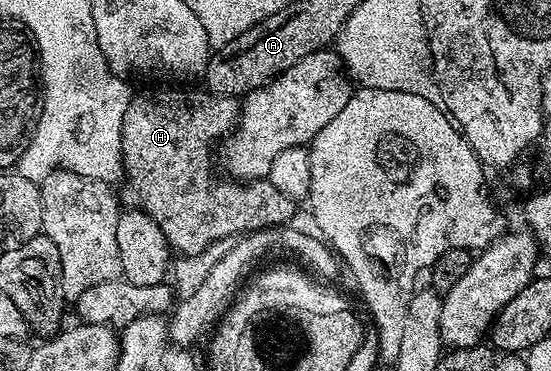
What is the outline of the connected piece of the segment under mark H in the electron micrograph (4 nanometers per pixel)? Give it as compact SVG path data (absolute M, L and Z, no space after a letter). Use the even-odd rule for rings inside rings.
M158 87L155 88L158 89L155 91L155 93L138 93L135 92L133 96L130 98L130 102L128 103L128 111L124 111L124 119L122 120L122 167L124 170L124 177L125 180L130 180L130 182L126 185L126 193L128 196L130 196L130 202L129 204L131 206L137 207L142 210L142 212L147 213L148 216L153 219L155 223L161 227L161 229L164 231L164 235L166 236L166 241L170 244L171 250L175 254L178 255L189 255L191 253L202 253L206 248L208 248L210 245L216 244L218 241L224 241L227 239L234 239L237 238L239 235L245 235L248 233L256 233L259 229L273 229L275 227L286 227L293 222L295 216L296 216L296 203L292 199L288 199L288 195L284 195L281 193L281 191L276 191L276 187L272 187L272 183L268 179L259 179L257 181L248 181L245 183L235 183L233 180L225 179L226 181L214 181L214 173L212 170L210 170L210 149L209 145L213 143L214 140L217 142L219 139L225 138L227 134L233 130L237 120L238 120L238 114L240 112L240 101L237 97L219 97L209 91L201 91L202 93L197 93L196 90L190 89L185 93L184 90L182 90L182 87Z

